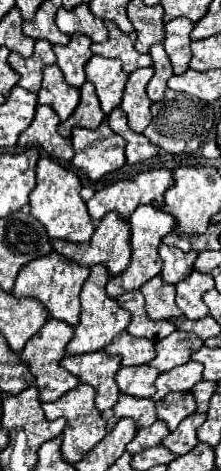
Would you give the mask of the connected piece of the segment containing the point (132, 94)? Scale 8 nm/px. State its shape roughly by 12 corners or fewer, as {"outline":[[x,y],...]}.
{"outline":[[153,67],[129,75],[121,109],[137,133],[151,121]]}

